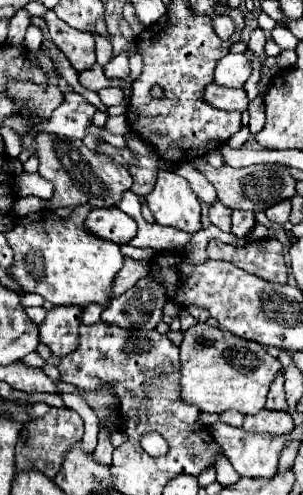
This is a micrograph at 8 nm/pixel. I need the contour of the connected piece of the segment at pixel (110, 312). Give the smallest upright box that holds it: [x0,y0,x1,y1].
[102,276,166,330]

